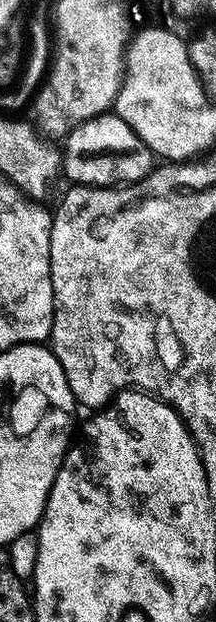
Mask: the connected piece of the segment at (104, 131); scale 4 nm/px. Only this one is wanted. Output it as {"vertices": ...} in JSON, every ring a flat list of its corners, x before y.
{"vertices":[[108,113,98,115,73,130,65,136,67,145,63,147,62,174,71,178,70,182,85,187,117,187,140,183,152,174,157,167,157,156,152,153,133,133,129,125,119,115]]}

